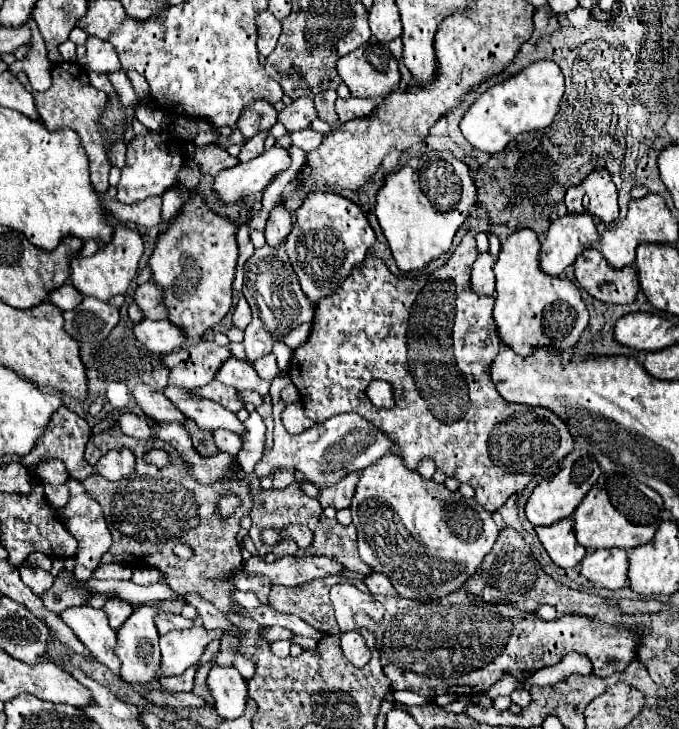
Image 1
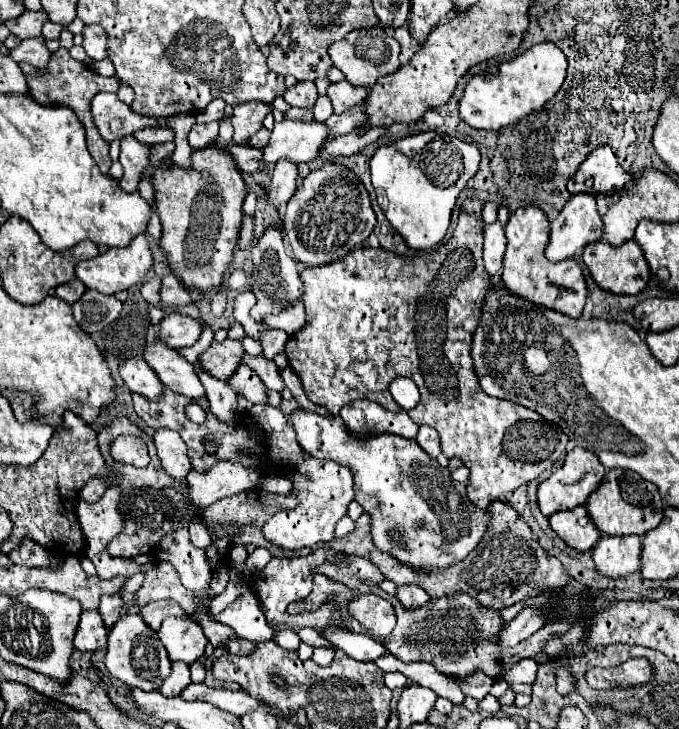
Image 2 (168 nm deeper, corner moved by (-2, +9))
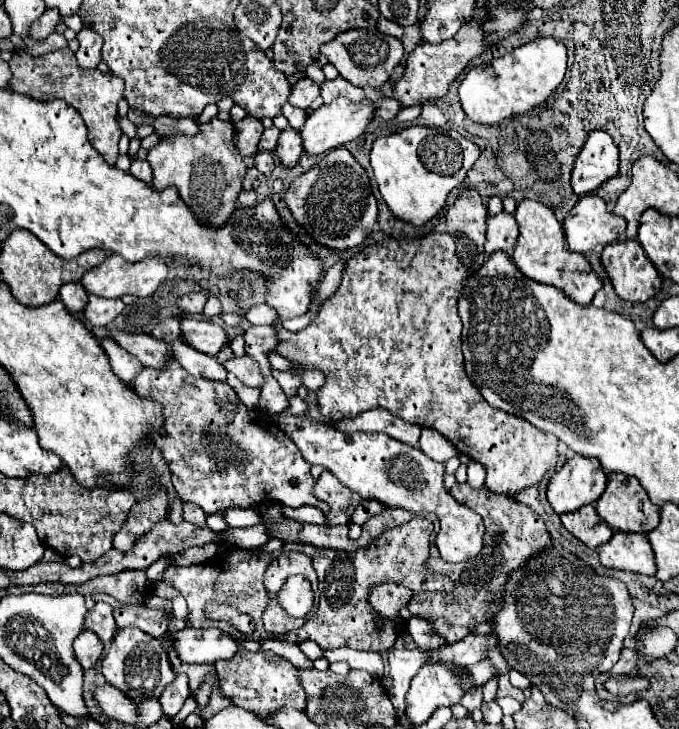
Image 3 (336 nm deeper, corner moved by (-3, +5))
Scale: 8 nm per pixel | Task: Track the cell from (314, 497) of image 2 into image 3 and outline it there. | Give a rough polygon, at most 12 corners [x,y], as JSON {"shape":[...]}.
{"shape":[[324,469],[316,497],[328,527],[348,525],[360,497]]}

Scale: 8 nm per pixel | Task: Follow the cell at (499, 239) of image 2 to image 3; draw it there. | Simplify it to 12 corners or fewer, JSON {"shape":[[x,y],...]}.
{"shape":[[514,215],[488,217],[486,255],[512,253],[518,239]]}

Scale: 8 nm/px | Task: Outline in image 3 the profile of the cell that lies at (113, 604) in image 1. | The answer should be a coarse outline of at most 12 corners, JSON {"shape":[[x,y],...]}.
{"shape":[[98,601],[84,629],[92,629],[104,645],[116,633],[114,609]]}

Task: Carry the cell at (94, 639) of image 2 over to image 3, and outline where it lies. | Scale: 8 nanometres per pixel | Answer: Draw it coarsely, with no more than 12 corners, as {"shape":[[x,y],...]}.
{"shape":[[84,629],[74,641],[78,663],[88,669],[104,651],[94,631]]}

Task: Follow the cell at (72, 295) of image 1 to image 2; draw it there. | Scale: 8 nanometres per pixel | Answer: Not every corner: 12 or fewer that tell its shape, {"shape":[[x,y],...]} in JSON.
{"shape":[[73,279],[55,289],[55,295],[67,303],[75,303],[85,285]]}

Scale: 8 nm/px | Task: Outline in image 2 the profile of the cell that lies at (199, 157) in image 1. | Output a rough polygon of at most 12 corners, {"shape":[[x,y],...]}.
{"shape":[[231,145],[235,157],[243,173],[265,169],[261,151],[251,145]]}

